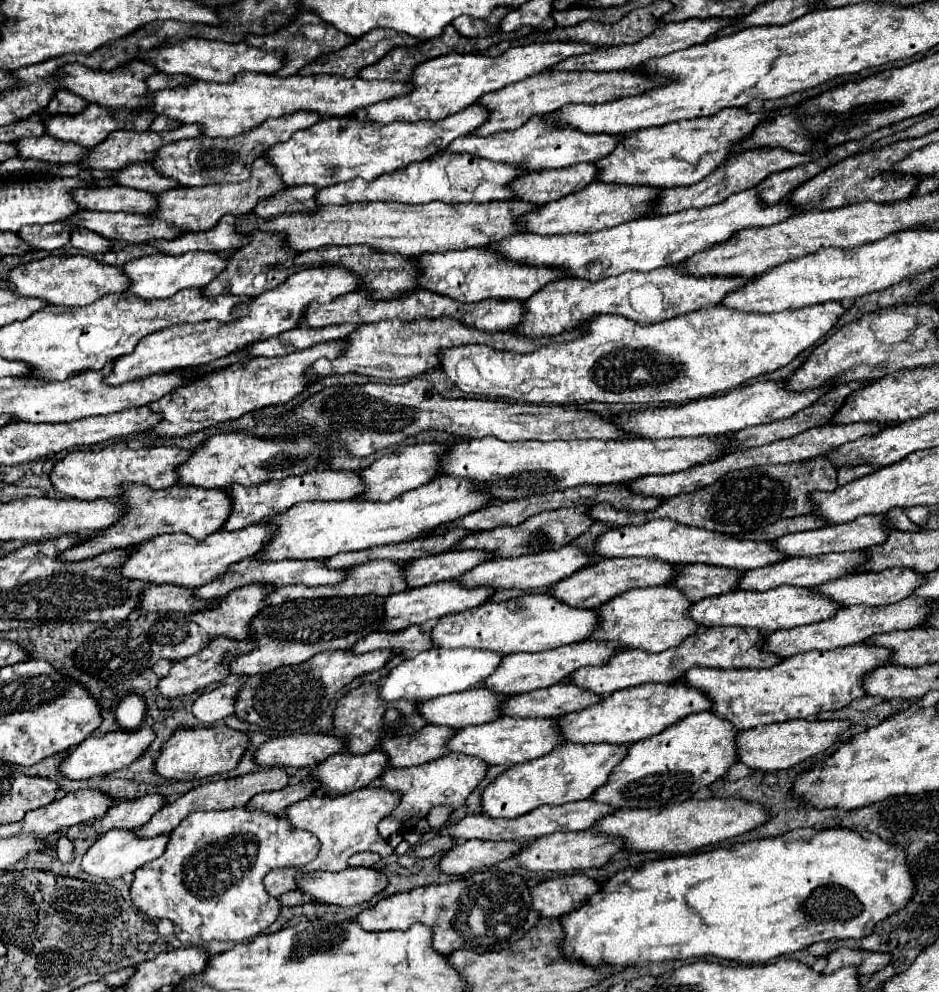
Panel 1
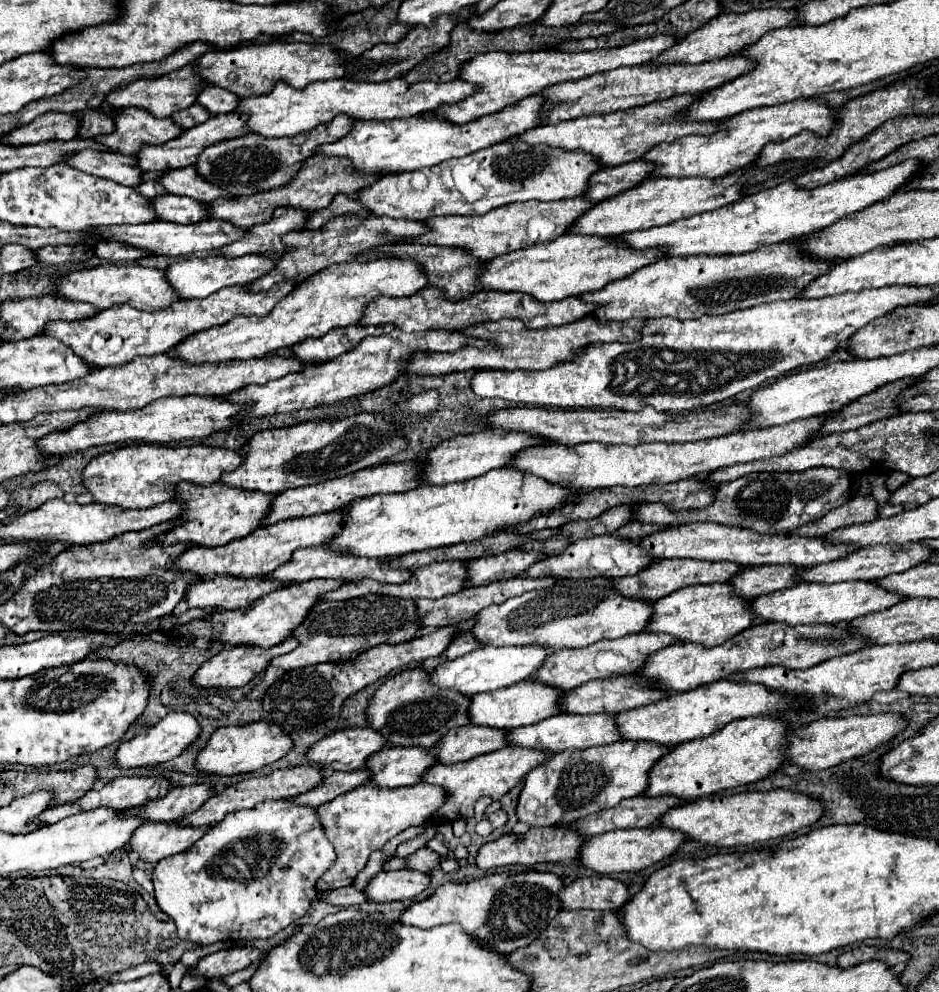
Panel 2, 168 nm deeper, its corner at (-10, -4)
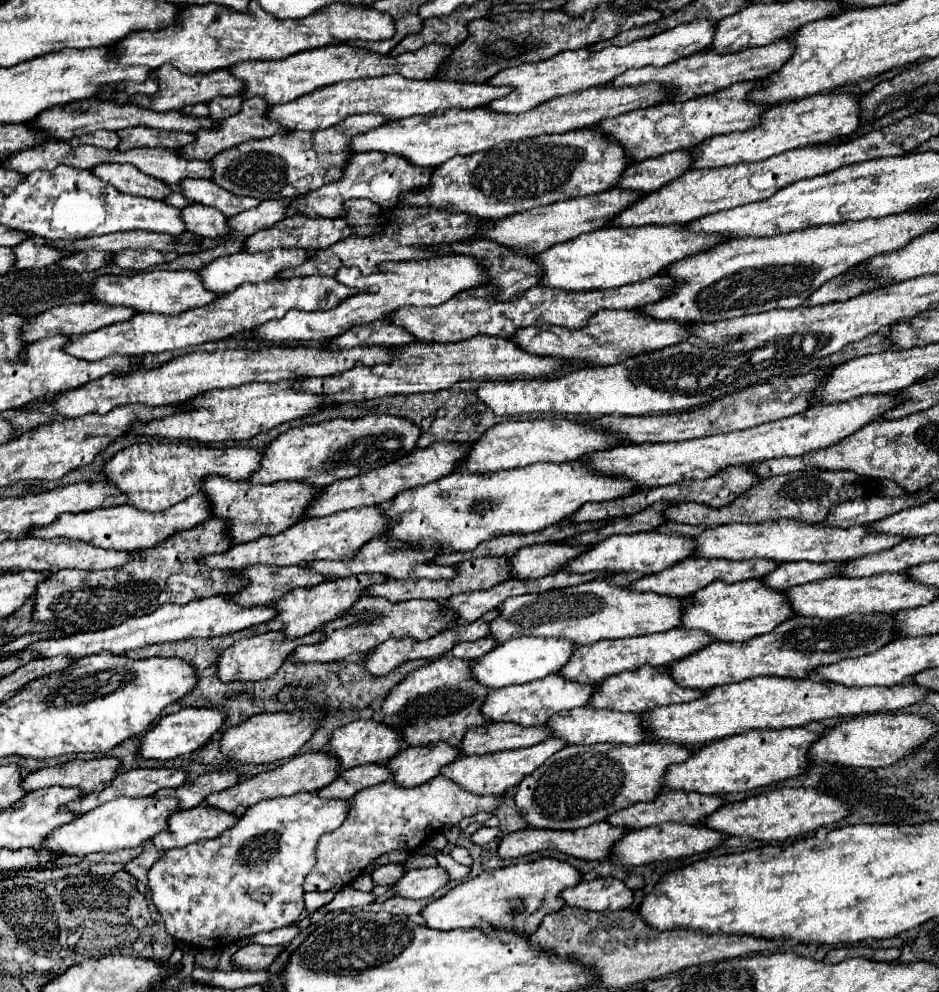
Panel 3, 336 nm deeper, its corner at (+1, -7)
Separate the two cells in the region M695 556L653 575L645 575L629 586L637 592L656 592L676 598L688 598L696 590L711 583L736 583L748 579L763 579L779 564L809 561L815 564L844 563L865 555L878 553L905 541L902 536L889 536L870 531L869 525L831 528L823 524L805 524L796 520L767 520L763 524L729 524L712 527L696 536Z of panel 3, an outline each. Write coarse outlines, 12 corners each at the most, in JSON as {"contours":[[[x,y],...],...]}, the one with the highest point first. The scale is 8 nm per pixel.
{"contours":[[[869,525],[712,527],[695,556],[844,563],[905,541]],[[691,556],[629,586],[688,598],[711,583],[763,579],[777,562]]]}

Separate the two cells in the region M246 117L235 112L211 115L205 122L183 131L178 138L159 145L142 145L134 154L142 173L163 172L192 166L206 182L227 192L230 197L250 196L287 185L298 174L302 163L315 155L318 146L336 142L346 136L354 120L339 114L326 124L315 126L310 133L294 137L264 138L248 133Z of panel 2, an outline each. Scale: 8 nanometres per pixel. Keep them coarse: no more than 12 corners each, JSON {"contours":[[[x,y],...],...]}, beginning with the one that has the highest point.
{"contours":[[[235,112],[205,122],[134,154],[142,173],[195,164],[218,142],[245,136]],[[339,114],[294,137],[207,146],[198,176],[246,197],[294,179],[318,146],[346,136]]]}

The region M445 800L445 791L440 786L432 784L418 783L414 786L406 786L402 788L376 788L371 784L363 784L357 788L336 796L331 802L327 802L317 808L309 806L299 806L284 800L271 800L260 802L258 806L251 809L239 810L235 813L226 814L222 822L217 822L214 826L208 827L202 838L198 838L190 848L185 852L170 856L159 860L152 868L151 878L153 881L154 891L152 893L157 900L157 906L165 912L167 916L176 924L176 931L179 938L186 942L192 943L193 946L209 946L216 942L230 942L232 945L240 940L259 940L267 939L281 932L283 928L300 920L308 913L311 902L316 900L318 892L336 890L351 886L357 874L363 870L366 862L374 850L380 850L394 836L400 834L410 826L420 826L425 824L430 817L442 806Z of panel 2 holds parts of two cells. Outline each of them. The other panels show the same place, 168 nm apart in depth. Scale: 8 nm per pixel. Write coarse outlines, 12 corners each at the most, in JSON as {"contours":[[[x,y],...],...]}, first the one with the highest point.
{"contours":[[[366,783],[317,807],[336,860],[316,891],[351,886],[371,852],[425,824],[443,788]],[[316,808],[226,814],[159,860],[193,946],[300,920],[336,860]]]}

